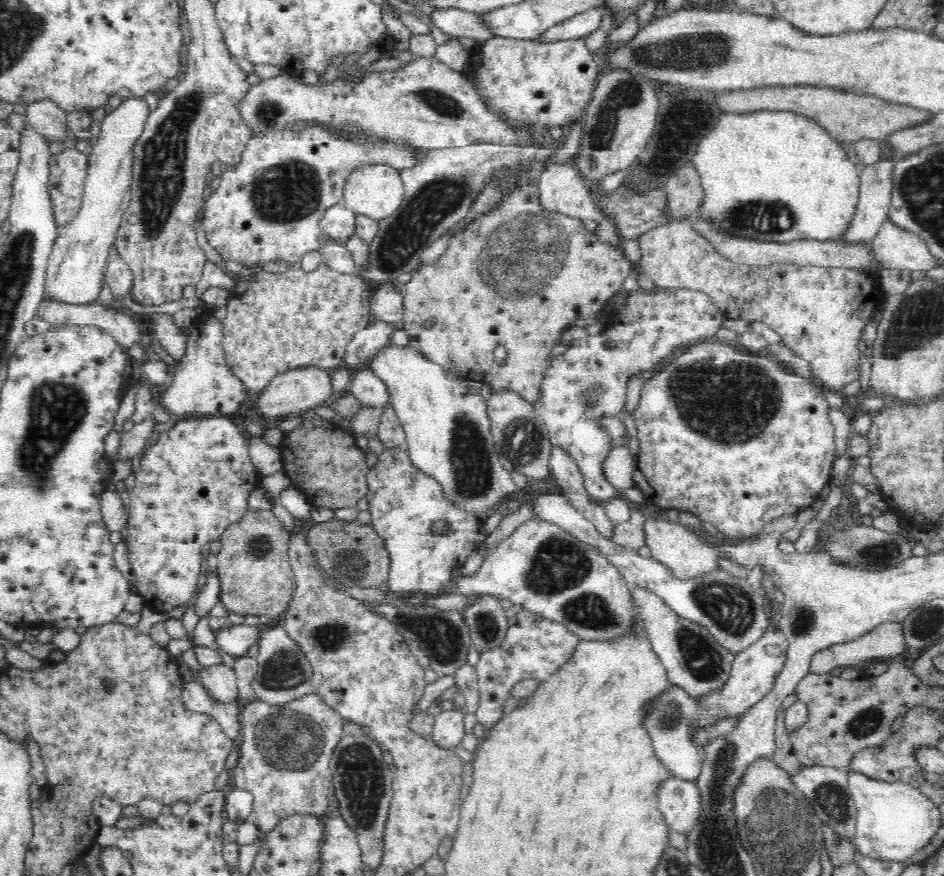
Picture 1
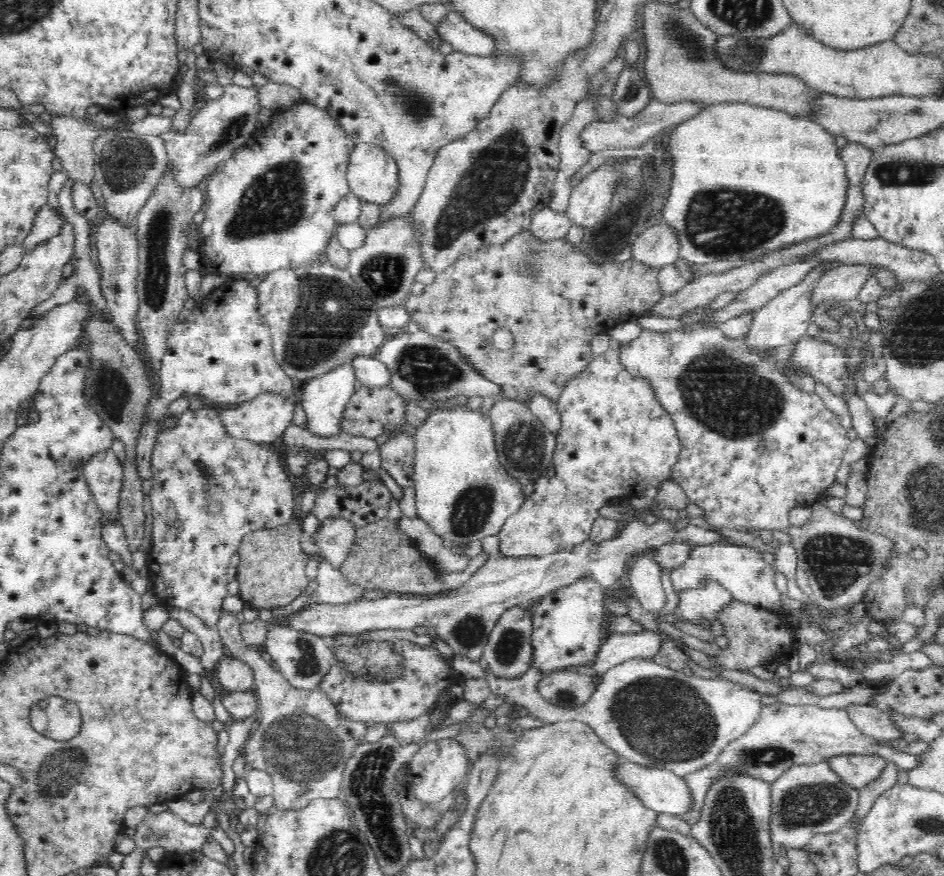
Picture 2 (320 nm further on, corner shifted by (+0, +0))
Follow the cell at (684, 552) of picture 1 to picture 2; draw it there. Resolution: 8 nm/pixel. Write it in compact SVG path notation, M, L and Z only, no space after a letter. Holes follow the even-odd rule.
M712 544L710 546L693 546L692 550L688 552L688 558L678 568L671 569L668 578L672 581L672 586L678 590L695 589L702 582L715 582L722 584L731 593L734 601L748 603L767 610L779 607L782 603L784 603L784 606L790 607L793 604L792 600L787 595L780 593L775 585L776 572L776 567L765 562L758 549L734 544Z

